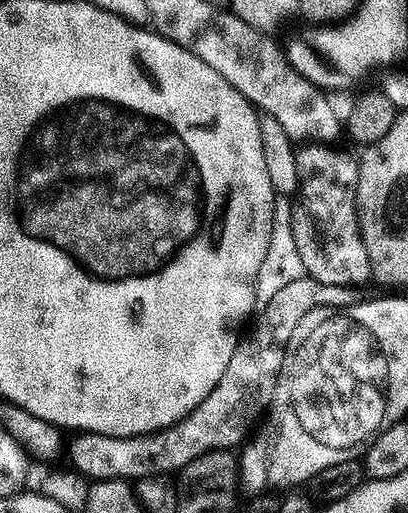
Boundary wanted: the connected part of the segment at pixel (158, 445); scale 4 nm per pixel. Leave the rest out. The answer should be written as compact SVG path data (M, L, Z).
M307 277L299 279L298 281L292 281L290 285L286 285L279 293L274 293L274 297L272 297L268 303L263 304L262 311L264 311L264 313L261 315L260 320L257 321L256 328L252 331L252 336L250 336L249 339L241 338L239 342L237 342L236 348L234 349L234 357L230 357L230 362L226 364L226 370L223 371L222 377L218 377L218 385L214 385L214 389L210 389L210 393L206 393L206 397L202 402L199 403L199 405L197 405L196 408L185 417L185 419L178 420L173 427L167 427L166 429L155 431L149 435L135 435L134 437L126 437L125 439L122 437L93 435L91 433L77 434L75 436L76 440L74 440L68 447L68 459L72 462L72 465L70 465L71 470L89 481L95 481L98 479L127 479L129 481L135 481L142 477L150 477L151 475L172 475L173 473L179 473L183 467L190 465L190 461L194 461L194 457L202 457L202 453L206 453L207 451L223 451L225 449L239 448L241 446L239 443L242 442L244 438L247 440L249 436L253 434L254 428L261 422L262 416L267 412L271 405L271 397L274 394L275 381L278 377L279 367L282 365L282 349L284 349L290 341L290 335L293 333L294 329L297 328L301 315L304 315L312 308L317 307L330 307L333 309L343 308L345 304L349 302L350 298L348 298L348 295L349 292L347 290L338 287L331 287L330 285L322 285L318 281L314 281Z

